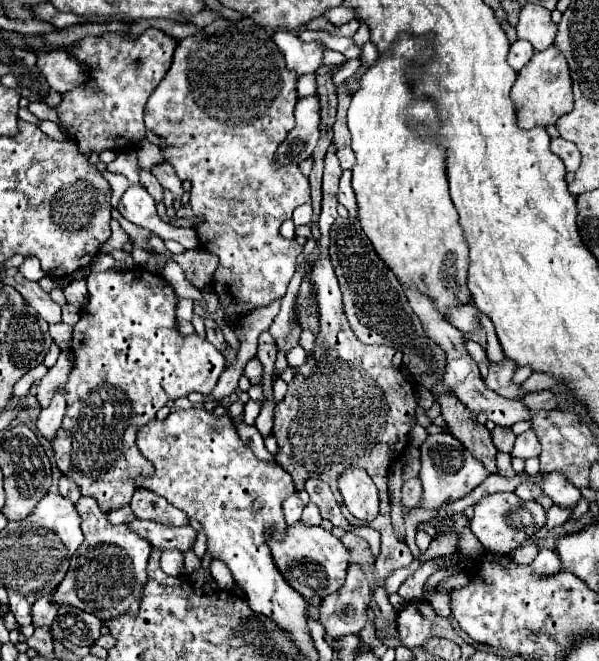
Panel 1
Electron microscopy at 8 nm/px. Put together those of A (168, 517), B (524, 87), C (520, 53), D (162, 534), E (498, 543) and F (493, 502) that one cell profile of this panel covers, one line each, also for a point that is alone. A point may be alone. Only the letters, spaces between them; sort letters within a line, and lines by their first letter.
A
B
C
D
E F

